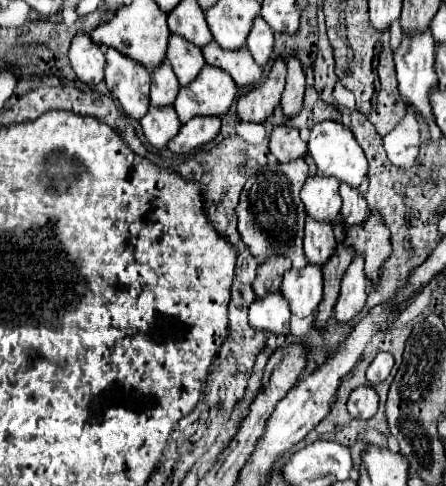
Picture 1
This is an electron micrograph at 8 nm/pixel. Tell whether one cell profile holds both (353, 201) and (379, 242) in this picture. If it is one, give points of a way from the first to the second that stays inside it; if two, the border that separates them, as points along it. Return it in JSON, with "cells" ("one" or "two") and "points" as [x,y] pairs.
{"cells":"two","points":[[346,227],[362,224],[369,217],[370,211]]}

